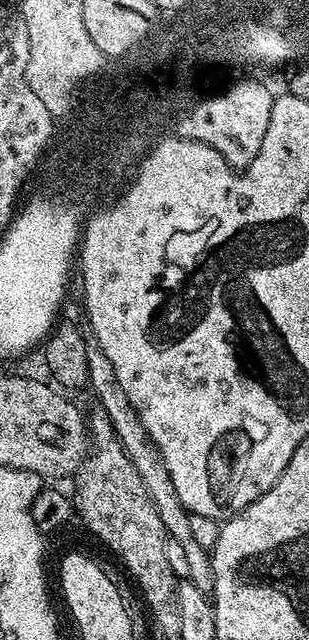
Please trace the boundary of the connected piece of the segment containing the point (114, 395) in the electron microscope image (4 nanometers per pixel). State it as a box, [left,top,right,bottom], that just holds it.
[85,332,215,598]

